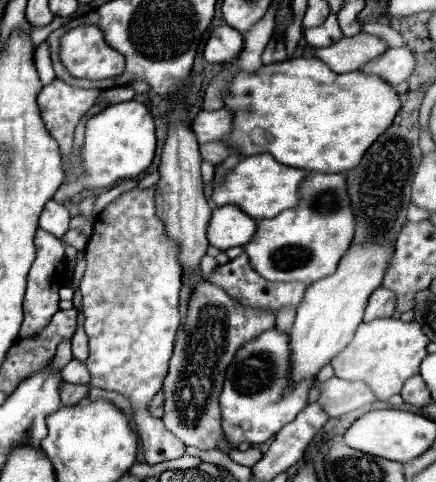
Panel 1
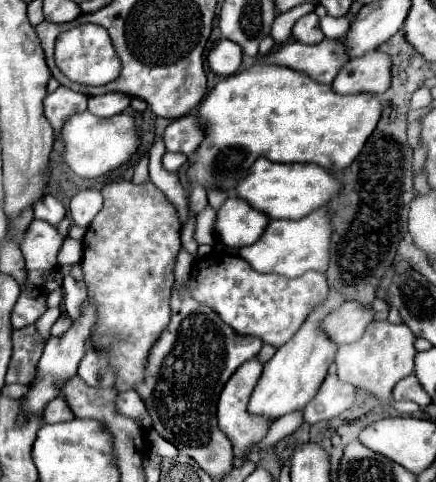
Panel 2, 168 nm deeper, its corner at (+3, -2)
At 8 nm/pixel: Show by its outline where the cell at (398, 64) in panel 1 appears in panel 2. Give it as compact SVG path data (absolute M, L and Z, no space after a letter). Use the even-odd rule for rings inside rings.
M373 50L369 54L363 54L361 58L349 60L331 86L339 94L355 92L383 94L389 84L391 84L391 56L381 50Z

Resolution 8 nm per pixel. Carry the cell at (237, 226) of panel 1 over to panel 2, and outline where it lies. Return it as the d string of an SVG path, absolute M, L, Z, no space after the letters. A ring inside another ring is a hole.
M227 198L217 212L213 230L225 246L243 248L261 238L267 222L269 218L255 214L247 202L239 202L239 198Z

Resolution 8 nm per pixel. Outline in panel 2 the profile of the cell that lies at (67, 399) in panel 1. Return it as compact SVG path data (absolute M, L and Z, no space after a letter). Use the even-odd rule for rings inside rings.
M57 396L55 400L49 402L49 406L45 408L45 414L43 414L43 422L45 424L51 424L51 422L65 422L65 420L71 420L75 418L71 408L67 406L67 400L63 396Z

